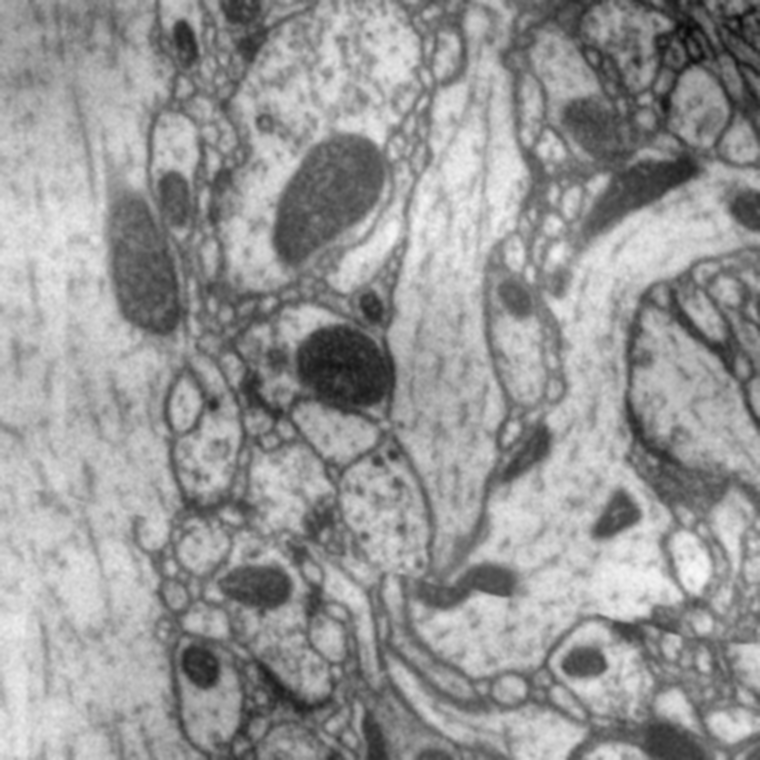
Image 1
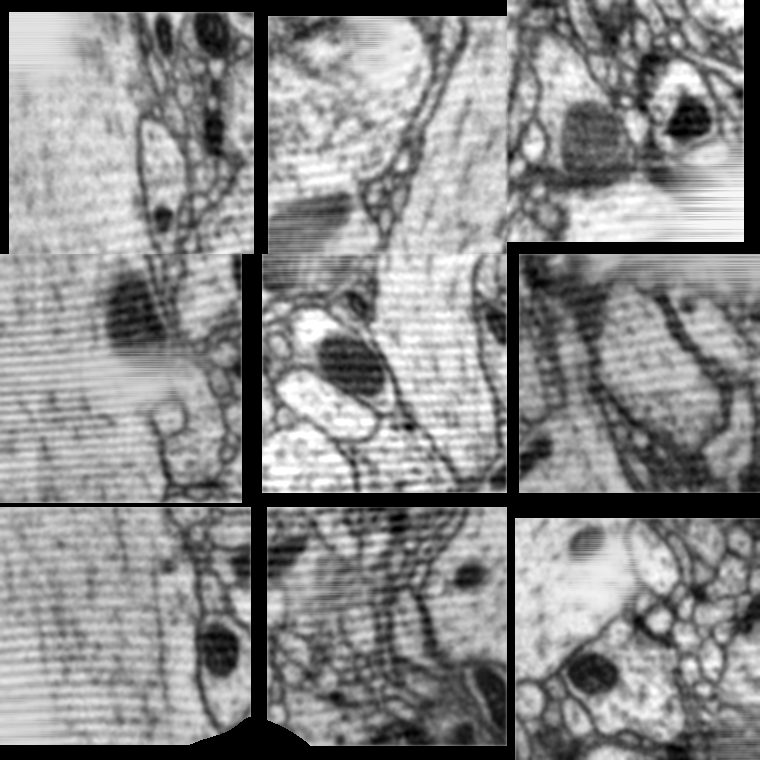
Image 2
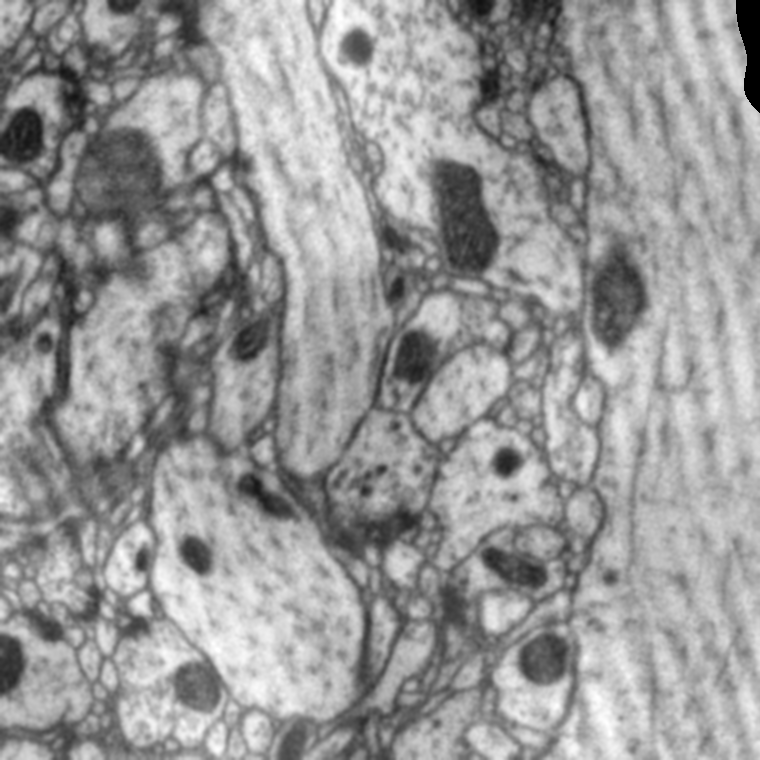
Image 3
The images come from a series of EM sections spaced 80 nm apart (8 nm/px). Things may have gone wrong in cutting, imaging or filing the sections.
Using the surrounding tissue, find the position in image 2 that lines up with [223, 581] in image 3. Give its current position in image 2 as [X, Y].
[554, 570]

